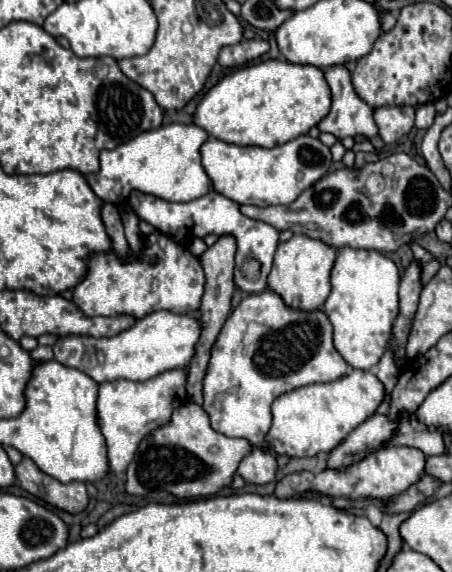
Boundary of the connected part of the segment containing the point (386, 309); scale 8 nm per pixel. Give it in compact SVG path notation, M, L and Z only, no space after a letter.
M342 248L332 270L332 294L324 312L334 326L334 346L342 358L358 370L370 370L382 358L392 340L392 324L398 318L398 266L376 250Z

